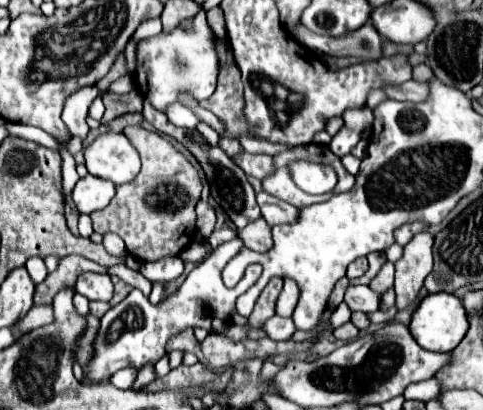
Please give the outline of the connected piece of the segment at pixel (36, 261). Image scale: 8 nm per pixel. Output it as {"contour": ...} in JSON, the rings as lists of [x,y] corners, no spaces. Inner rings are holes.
{"contour":[[[31,257],[27,263],[25,263],[27,271],[29,271],[29,277],[35,285],[39,285],[45,277],[47,277],[47,269],[45,269],[45,263],[41,257]]]}

